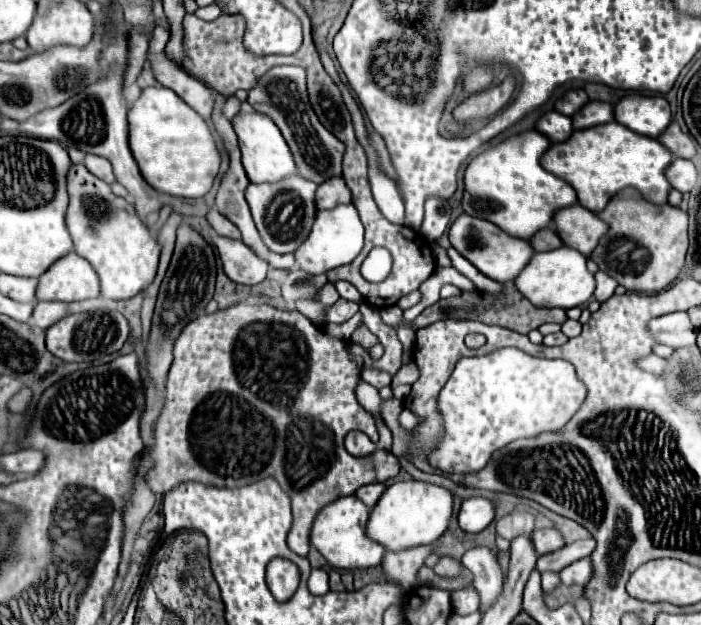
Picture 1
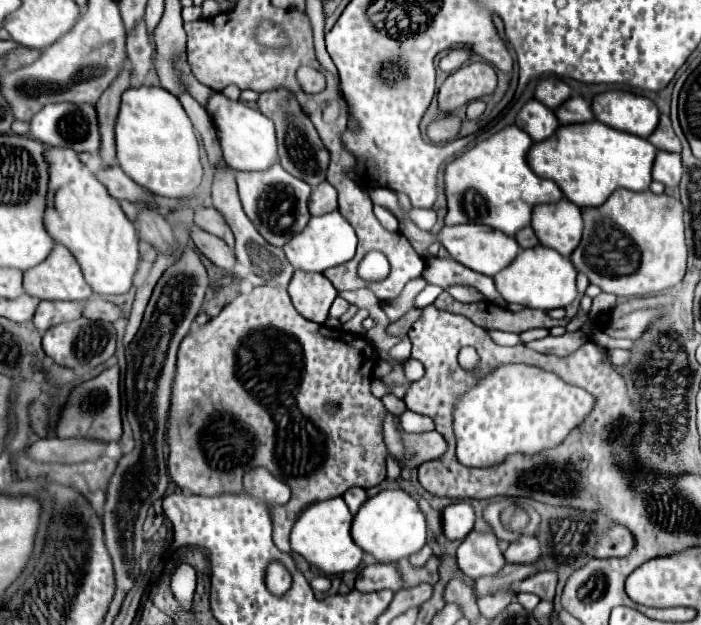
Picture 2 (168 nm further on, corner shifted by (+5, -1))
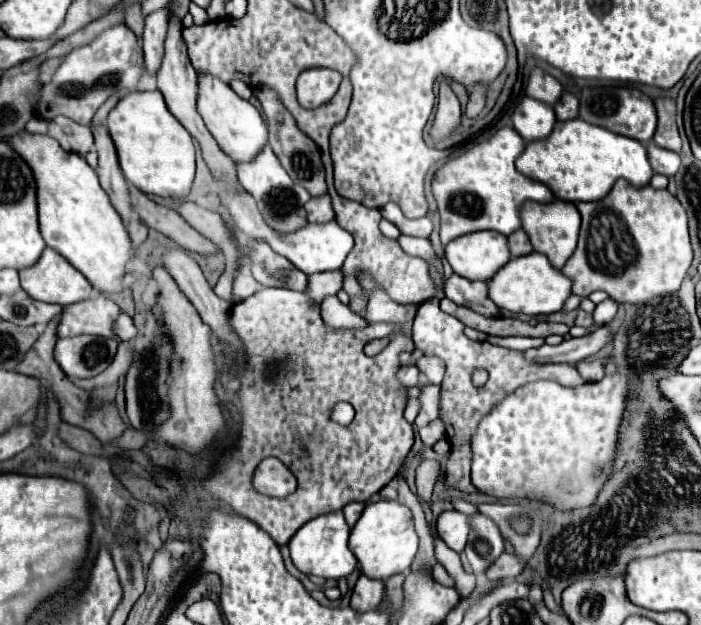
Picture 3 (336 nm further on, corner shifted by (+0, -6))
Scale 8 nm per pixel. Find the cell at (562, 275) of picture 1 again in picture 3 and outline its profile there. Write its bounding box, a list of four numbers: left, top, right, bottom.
[487,252,571,316]

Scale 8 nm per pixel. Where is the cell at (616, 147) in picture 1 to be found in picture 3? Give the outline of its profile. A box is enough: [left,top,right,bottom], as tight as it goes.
[515,118,653,202]

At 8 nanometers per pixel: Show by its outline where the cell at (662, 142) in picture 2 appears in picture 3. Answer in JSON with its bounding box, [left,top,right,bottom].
[653,98,681,152]

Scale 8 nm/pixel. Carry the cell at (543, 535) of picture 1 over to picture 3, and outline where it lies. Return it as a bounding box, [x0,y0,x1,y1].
[485,554,523,580]

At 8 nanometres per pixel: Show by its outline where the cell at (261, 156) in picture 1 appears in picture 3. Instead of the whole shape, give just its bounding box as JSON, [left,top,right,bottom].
[197,74,267,162]

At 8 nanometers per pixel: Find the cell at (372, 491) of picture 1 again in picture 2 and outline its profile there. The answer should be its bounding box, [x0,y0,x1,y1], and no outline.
[342,487,368,515]

